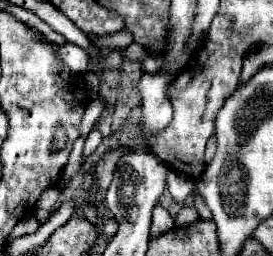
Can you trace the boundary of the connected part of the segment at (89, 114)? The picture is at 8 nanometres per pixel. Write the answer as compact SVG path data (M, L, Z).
M97 98L97 100L93 100L93 102L87 104L85 114L83 114L83 122L81 122L81 136L83 136L83 138L91 132L93 124L95 124L97 118L101 116L101 112L103 112L103 100L101 100L101 98Z

